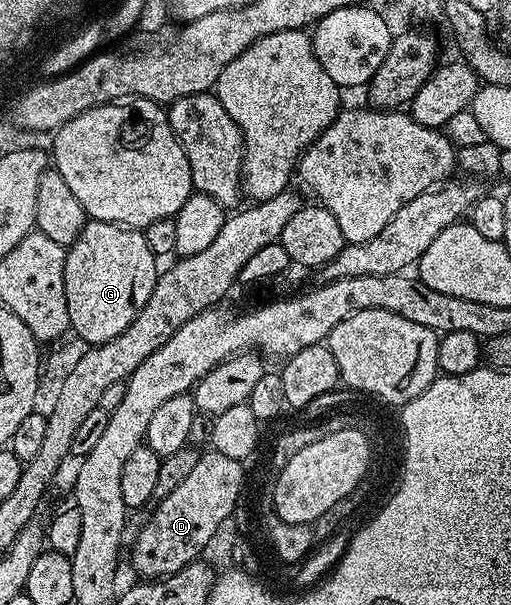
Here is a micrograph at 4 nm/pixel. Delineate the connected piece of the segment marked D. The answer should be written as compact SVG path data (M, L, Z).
M214 451L202 452L198 456L195 468L187 474L187 479L171 491L162 501L152 506L153 514L138 528L137 537L131 543L133 549L133 569L141 579L160 579L169 577L175 571L187 567L202 556L201 552L210 547L219 525L233 513L236 499L239 498L240 489L244 487L246 466L240 461L227 458Z

